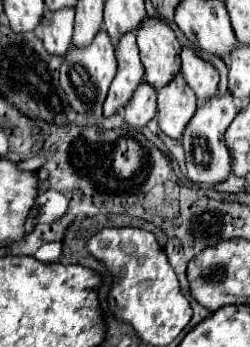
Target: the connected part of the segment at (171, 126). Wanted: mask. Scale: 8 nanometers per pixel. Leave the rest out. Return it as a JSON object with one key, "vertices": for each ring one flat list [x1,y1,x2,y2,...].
{"vertices":[[175,75,165,87,157,91,157,119,163,133,173,139,181,139,185,123,189,123,197,107,193,89,185,83,183,75]]}

